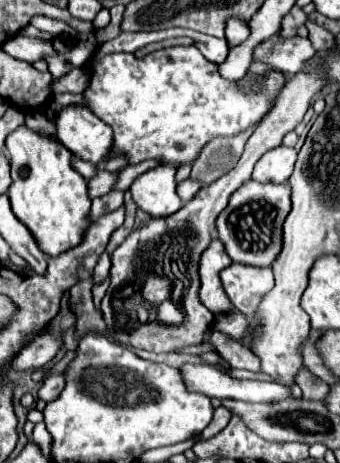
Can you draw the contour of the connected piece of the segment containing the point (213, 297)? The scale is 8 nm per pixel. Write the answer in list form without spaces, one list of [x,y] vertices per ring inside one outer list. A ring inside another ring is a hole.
[[[214,234],[210,246],[200,256],[200,266],[198,266],[200,302],[204,302],[204,306],[212,314],[228,314],[228,312],[236,310],[232,306],[232,302],[228,300],[226,292],[222,290],[222,282],[220,282],[220,272],[230,264],[232,264],[232,260],[228,258],[224,244]]]

